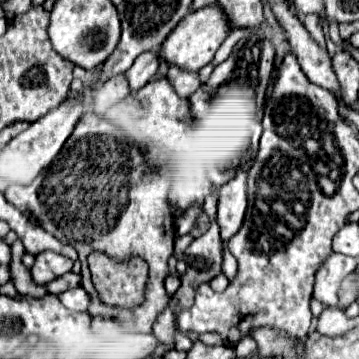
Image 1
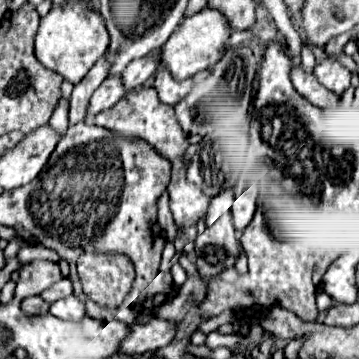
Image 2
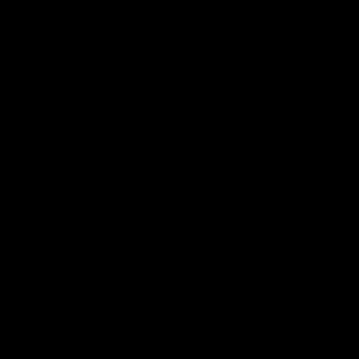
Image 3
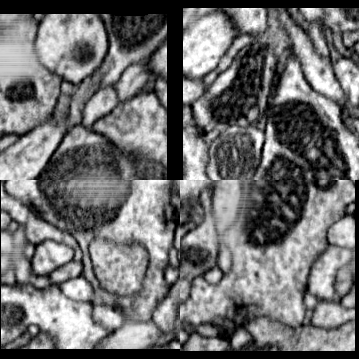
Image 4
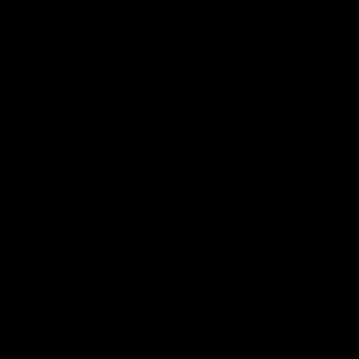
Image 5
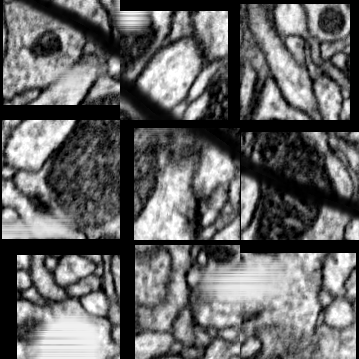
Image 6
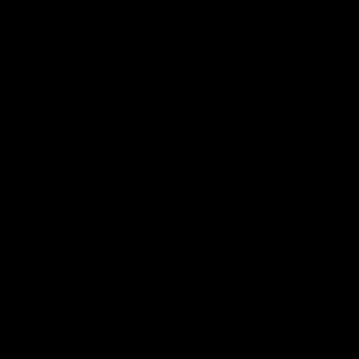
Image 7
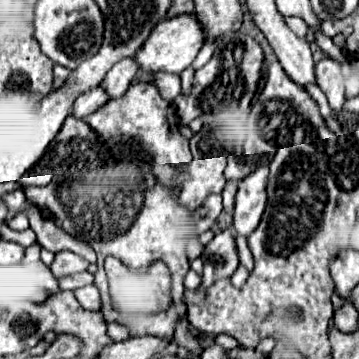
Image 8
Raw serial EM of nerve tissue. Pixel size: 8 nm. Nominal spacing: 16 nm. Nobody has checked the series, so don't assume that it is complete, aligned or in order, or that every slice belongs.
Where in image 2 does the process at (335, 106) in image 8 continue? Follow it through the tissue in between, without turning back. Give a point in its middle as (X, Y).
(331, 73)

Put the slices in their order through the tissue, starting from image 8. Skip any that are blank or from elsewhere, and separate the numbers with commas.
8, 6, 1, 4, 2

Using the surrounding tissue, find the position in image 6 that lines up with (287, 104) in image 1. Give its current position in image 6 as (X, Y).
(276, 138)

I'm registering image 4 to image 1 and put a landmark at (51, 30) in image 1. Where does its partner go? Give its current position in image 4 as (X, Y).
(38, 43)

